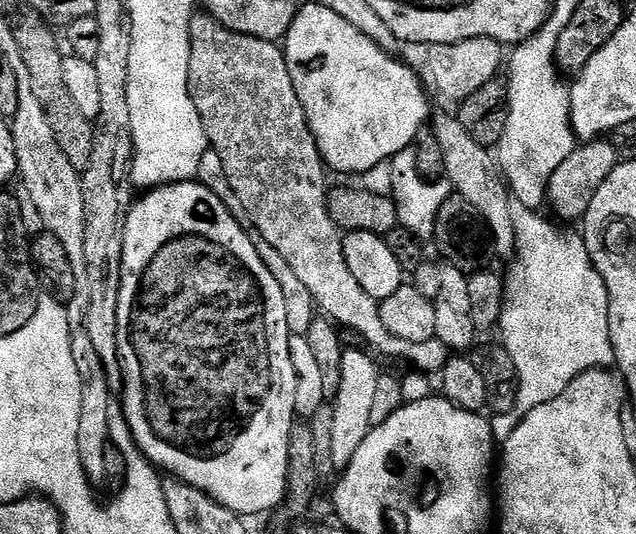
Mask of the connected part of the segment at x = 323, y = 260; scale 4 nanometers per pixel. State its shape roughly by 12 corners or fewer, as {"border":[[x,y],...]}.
{"border":[[190,23],[188,90],[247,224],[317,310],[439,374],[390,335],[346,264],[330,173],[283,48]]}

